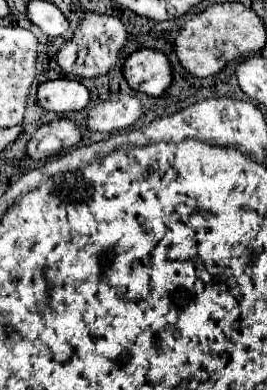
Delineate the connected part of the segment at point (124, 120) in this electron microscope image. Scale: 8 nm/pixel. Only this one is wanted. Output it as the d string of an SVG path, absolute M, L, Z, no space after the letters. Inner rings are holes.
M119 95L91 107L85 127L91 133L113 133L131 127L141 117L143 117L143 107L139 99L131 95Z

